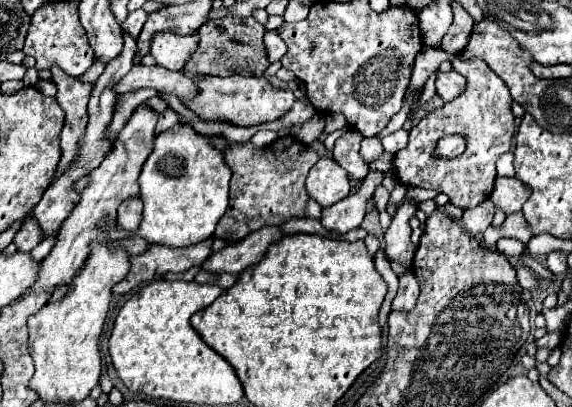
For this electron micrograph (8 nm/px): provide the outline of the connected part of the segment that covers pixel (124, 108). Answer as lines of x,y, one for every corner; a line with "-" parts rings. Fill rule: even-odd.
141,89
141,91
135,91
135,93
127,93
127,95
119,95
119,101
115,105
115,111
113,111
113,119
111,119
111,127
109,131
113,133
119,133
123,127
125,127
125,121
131,117
131,113
135,111
135,105
147,101
149,97
155,97
157,93
153,89

